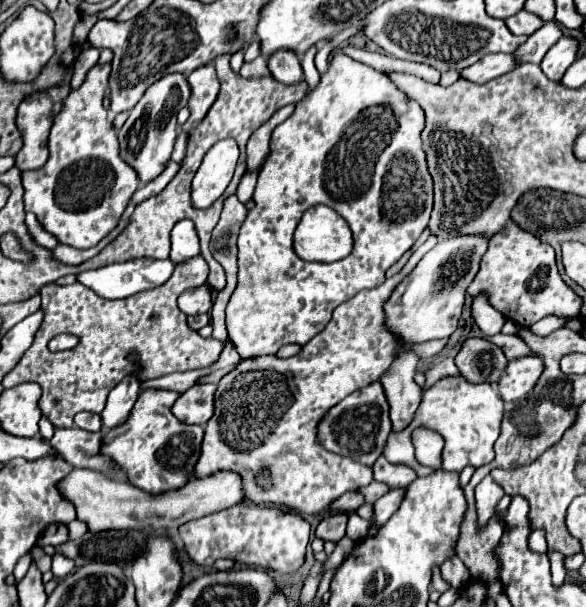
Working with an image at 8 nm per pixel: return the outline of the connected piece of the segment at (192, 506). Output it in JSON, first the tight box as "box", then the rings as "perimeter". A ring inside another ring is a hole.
{"box":[59,468,243,532],"perimeter":[[[75,468],[61,484],[59,490],[75,504],[77,518],[89,524],[89,532],[105,530],[145,530],[153,528],[155,532],[171,532],[181,524],[197,520],[201,516],[231,508],[243,500],[241,478],[235,472],[215,472],[207,478],[193,478],[177,490],[167,490],[161,494],[149,494],[141,488],[135,488],[129,482],[117,482],[101,472]]]}

